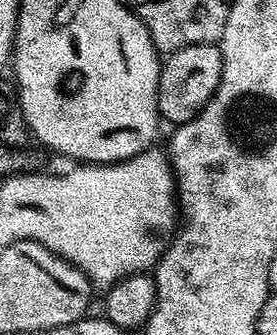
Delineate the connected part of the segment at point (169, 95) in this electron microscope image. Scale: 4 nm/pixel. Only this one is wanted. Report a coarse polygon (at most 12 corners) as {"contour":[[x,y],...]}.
{"contour":[[220,46],[174,51],[161,65],[157,114],[191,121],[220,84]]}

